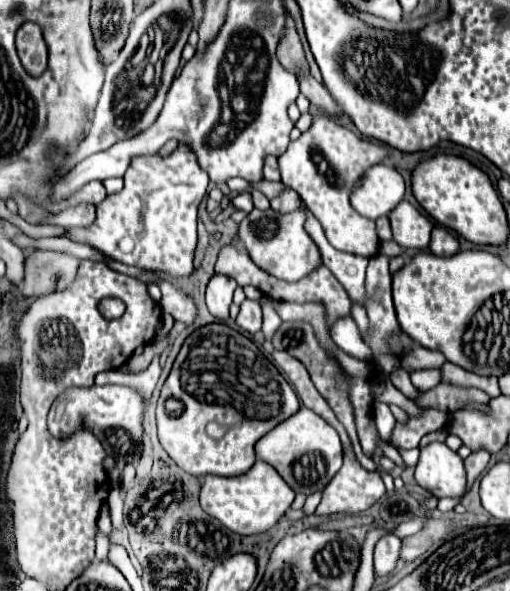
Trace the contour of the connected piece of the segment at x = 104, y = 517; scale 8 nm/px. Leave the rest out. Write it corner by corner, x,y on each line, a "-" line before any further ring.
107,502
101,506
101,511
99,514
99,529
103,530
103,533
110,538
112,531
112,523
110,518
109,506

